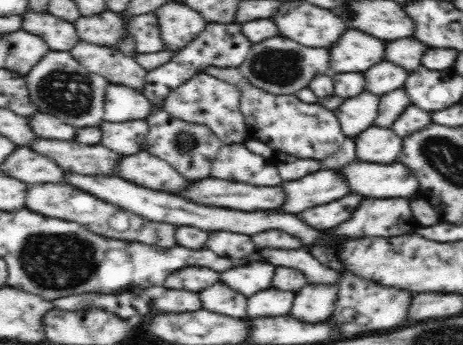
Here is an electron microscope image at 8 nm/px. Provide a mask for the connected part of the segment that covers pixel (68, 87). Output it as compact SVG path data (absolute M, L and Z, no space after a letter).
M49 50L25 78L30 100L37 106L38 112L52 114L61 122L77 128L100 126L104 121L103 108L109 81L100 74L89 72L69 51Z

